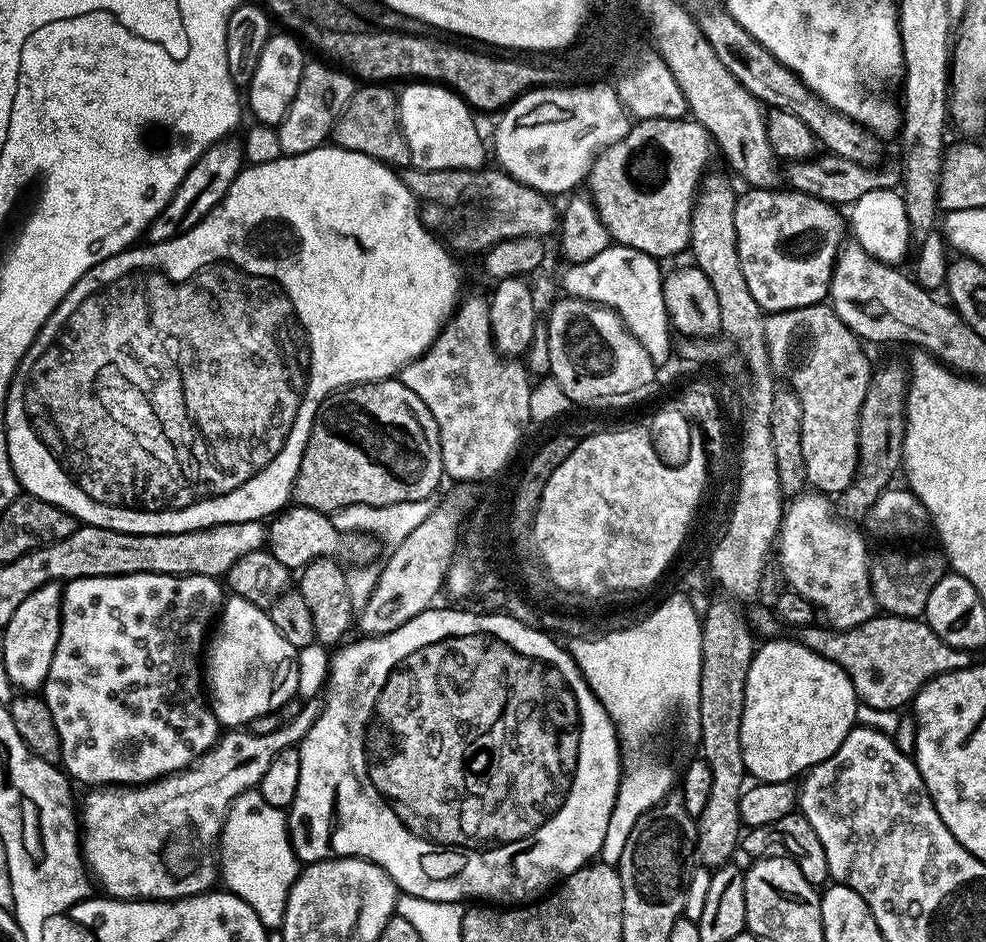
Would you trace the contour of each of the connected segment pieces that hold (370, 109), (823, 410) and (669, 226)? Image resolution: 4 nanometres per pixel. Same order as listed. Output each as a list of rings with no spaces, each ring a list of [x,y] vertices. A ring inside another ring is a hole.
[[[368,82],[363,86],[357,87],[352,93],[350,102],[340,111],[340,116],[334,122],[331,143],[337,148],[354,150],[360,156],[369,156],[382,164],[391,166],[396,170],[403,170],[411,165],[410,146],[406,146],[406,138],[400,129],[400,112],[398,109],[398,96],[395,91],[391,92],[391,87],[385,86],[380,82]]]
[[[828,302],[765,315],[764,337],[773,373],[785,376],[787,387],[801,400],[807,483],[825,494],[844,492],[859,466],[859,412],[874,371],[874,364],[864,353],[865,345]]]
[[[691,118],[678,120],[640,120],[639,122],[633,123],[631,127],[629,127],[626,135],[624,135],[623,140],[614,142],[609,148],[605,148],[603,152],[597,155],[596,159],[592,161],[592,166],[588,169],[586,177],[587,195],[590,197],[593,206],[598,210],[598,214],[606,226],[609,237],[611,237],[615,243],[624,244],[626,247],[633,248],[634,250],[642,250],[642,254],[650,254],[657,258],[676,256],[683,248],[685,251],[690,244],[692,207],[696,205],[696,194],[700,186],[700,181],[706,172],[704,167],[707,166],[708,159],[711,158],[712,152],[714,153],[714,141],[712,137],[709,136],[707,130],[705,130],[699,122]]]

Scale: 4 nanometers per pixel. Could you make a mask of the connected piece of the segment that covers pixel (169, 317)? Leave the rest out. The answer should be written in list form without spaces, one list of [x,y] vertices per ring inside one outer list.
[[[227,262],[210,264],[202,271],[194,273],[189,280],[174,281],[161,272],[141,270],[126,274],[112,284],[103,285],[100,291],[94,293],[90,298],[86,298],[86,302],[82,302],[82,306],[78,306],[78,310],[74,310],[74,314],[70,314],[70,318],[64,323],[64,329],[56,335],[55,342],[48,347],[46,354],[42,354],[42,358],[38,358],[38,362],[34,362],[28,367],[28,376],[24,376],[24,416],[28,416],[28,428],[32,428],[32,436],[36,436],[36,440],[40,440],[40,448],[44,448],[44,452],[48,452],[48,456],[52,456],[52,464],[56,464],[56,468],[60,468],[60,472],[64,472],[64,480],[68,480],[68,484],[72,484],[72,488],[76,488],[76,492],[84,492],[84,496],[88,496],[88,500],[92,500],[92,504],[100,504],[100,508],[111,506],[111,508],[116,508],[116,512],[138,510],[138,514],[144,516],[164,516],[164,512],[184,512],[184,508],[200,508],[200,504],[208,504],[208,500],[224,500],[224,496],[232,496],[232,492],[240,492],[240,488],[244,488],[244,484],[252,484],[252,480],[256,480],[256,476],[264,476],[264,472],[268,472],[268,468],[272,468],[272,464],[276,464],[276,460],[280,460],[280,452],[284,452],[284,448],[288,448],[286,438],[290,434],[290,426],[294,426],[294,418],[300,409],[300,403],[304,397],[304,387],[307,384],[308,338],[304,334],[300,319],[296,317],[296,311],[290,298],[276,281],[268,280],[265,276],[255,276],[244,272],[235,264]]]

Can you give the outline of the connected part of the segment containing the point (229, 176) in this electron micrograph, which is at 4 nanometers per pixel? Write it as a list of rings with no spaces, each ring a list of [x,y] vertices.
[[[225,138],[218,141],[204,151],[194,162],[194,166],[186,174],[186,178],[179,184],[178,190],[172,195],[170,202],[162,214],[148,227],[146,238],[149,243],[157,244],[160,241],[169,241],[170,238],[189,232],[214,208],[220,204],[226,195],[234,178],[246,167],[244,146],[239,139]]]

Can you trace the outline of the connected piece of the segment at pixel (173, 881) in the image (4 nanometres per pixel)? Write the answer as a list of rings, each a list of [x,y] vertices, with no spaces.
[[[305,699],[303,701],[303,708],[299,711],[298,714],[294,716],[291,720],[288,722],[281,723],[280,728],[274,730],[272,734],[252,734],[250,732],[247,732],[245,730],[228,730],[221,735],[220,739],[217,740],[216,745],[213,746],[212,749],[210,749],[209,752],[206,754],[202,754],[197,760],[193,762],[192,765],[189,766],[189,768],[184,768],[180,772],[173,772],[170,776],[163,776],[160,780],[154,780],[151,784],[141,784],[139,786],[132,786],[132,787],[124,787],[124,786],[96,786],[91,789],[92,792],[89,794],[88,797],[85,798],[84,804],[82,800],[82,807],[79,809],[78,812],[78,820],[79,823],[82,825],[82,851],[84,853],[84,862],[85,865],[91,873],[91,875],[94,877],[95,883],[96,880],[98,883],[101,884],[102,887],[104,887],[103,895],[105,897],[111,898],[113,900],[184,900],[188,896],[200,896],[204,892],[209,891],[213,887],[212,883],[217,883],[218,880],[218,849],[220,847],[220,832],[224,828],[224,820],[226,817],[228,817],[228,811],[230,810],[230,806],[235,802],[235,800],[240,797],[244,792],[249,791],[253,786],[259,785],[260,779],[263,778],[263,776],[266,774],[266,770],[270,770],[270,762],[274,762],[274,758],[281,752],[282,750],[286,750],[287,748],[295,748],[301,744],[301,742],[306,738],[306,734],[310,730],[310,726],[314,726],[314,722],[316,719],[320,717],[322,714],[322,710],[324,709],[323,703],[319,699],[317,700],[309,700]]]

